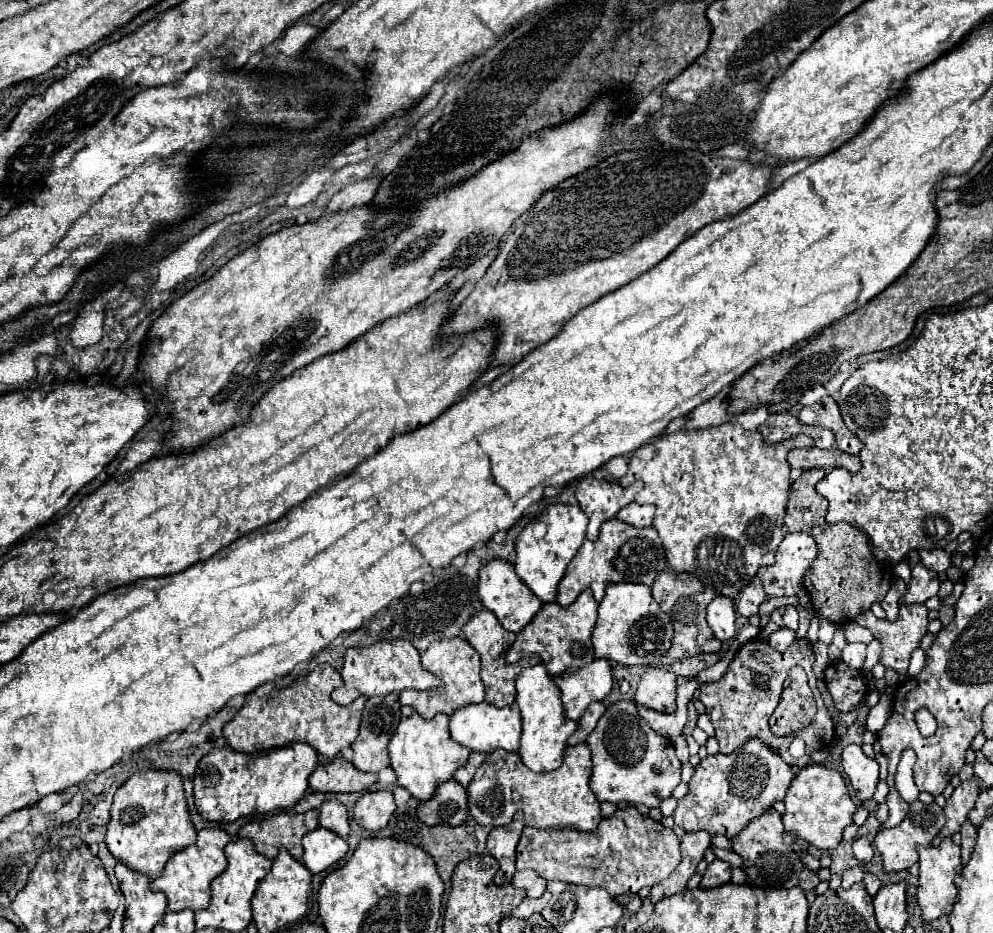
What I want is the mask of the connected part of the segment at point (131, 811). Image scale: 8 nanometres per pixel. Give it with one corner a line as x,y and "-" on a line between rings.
139,770
115,792
105,842
109,852
125,866
157,878
167,860
195,842
195,826
189,816
183,780
171,770

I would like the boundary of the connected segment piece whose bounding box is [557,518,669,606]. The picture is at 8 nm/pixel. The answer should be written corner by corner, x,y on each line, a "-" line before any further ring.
611,518
601,526
601,534
597,540
585,540
577,556
565,570
563,580
559,582
557,602
561,606
569,606
585,588
591,588
595,600
601,602
605,588
615,582
635,582
651,586
661,574
661,570
669,570
665,548
659,542
659,534
655,528
635,528
617,518

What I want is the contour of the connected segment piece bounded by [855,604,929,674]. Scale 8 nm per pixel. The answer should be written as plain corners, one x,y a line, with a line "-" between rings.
901,604
901,608
899,608
899,618
897,618
895,622
879,620
879,618
873,616
871,610
867,610
867,612
861,612
861,614
855,618
855,624
869,628
869,630
873,632
873,636
877,636
877,640
883,644
881,664
883,664
885,668
891,668
891,670
895,670
897,674
907,674
907,666
909,666
911,652
913,652
915,648
919,648
921,638
927,634
929,618
927,618
927,606
925,606
925,604
919,604
919,606

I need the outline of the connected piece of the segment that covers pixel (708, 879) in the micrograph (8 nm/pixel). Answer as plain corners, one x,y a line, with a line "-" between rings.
715,860
709,864
709,868
703,874
701,888
715,888
731,882
731,864
723,860

